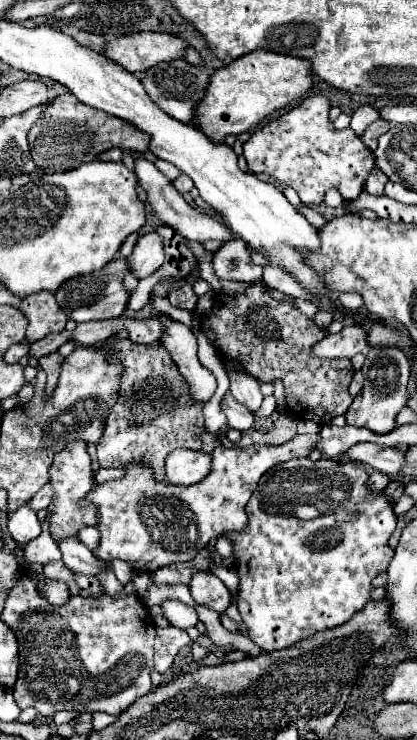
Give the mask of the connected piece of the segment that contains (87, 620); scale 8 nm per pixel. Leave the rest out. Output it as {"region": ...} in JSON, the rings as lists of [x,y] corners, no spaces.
{"region":[[[29,577],[21,579],[17,587],[9,591],[1,619],[11,625],[19,641],[19,679],[13,687],[15,701],[21,709],[35,707],[41,717],[53,717],[57,711],[103,711],[109,715],[119,715],[137,697],[151,691],[151,671],[153,671],[153,641],[155,627],[149,609],[135,595],[121,591],[117,597],[71,597],[63,607],[47,603],[39,591],[37,583]]]}

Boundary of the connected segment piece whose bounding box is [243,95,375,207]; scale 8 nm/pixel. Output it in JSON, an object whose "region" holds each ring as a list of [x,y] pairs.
{"region":[[[311,95],[301,105],[293,107],[289,113],[285,113],[283,117],[257,127],[253,131],[253,135],[249,137],[249,141],[243,143],[243,155],[247,159],[249,171],[273,175],[279,183],[293,187],[299,193],[301,203],[309,205],[309,207],[319,207],[329,189],[337,189],[343,199],[357,199],[359,193],[363,191],[363,183],[365,183],[367,175],[375,167],[375,157],[365,147],[365,143],[353,133],[351,127],[347,127],[347,129],[333,127],[333,123],[327,117],[329,109],[331,109],[331,105],[323,95]]]}

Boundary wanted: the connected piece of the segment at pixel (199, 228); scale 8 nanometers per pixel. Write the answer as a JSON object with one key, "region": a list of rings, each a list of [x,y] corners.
{"region":[[[137,157],[137,159],[135,159],[135,173],[137,173],[137,177],[139,177],[141,187],[147,191],[147,201],[149,201],[151,209],[155,211],[155,215],[157,215],[161,221],[165,221],[169,227],[177,229],[185,239],[205,243],[205,241],[211,241],[211,239],[229,241],[231,237],[237,237],[225,223],[221,223],[221,221],[213,219],[211,215],[205,215],[205,213],[201,213],[199,209],[191,207],[191,205],[183,199],[183,195],[173,187],[173,183],[171,183],[151,161]]]}

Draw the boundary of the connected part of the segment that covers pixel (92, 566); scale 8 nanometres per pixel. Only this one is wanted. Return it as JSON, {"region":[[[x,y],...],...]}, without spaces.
{"region":[[[63,537],[57,541],[57,547],[63,555],[63,563],[71,571],[79,571],[83,575],[97,575],[103,571],[105,561],[93,557],[93,553],[77,537]]]}

